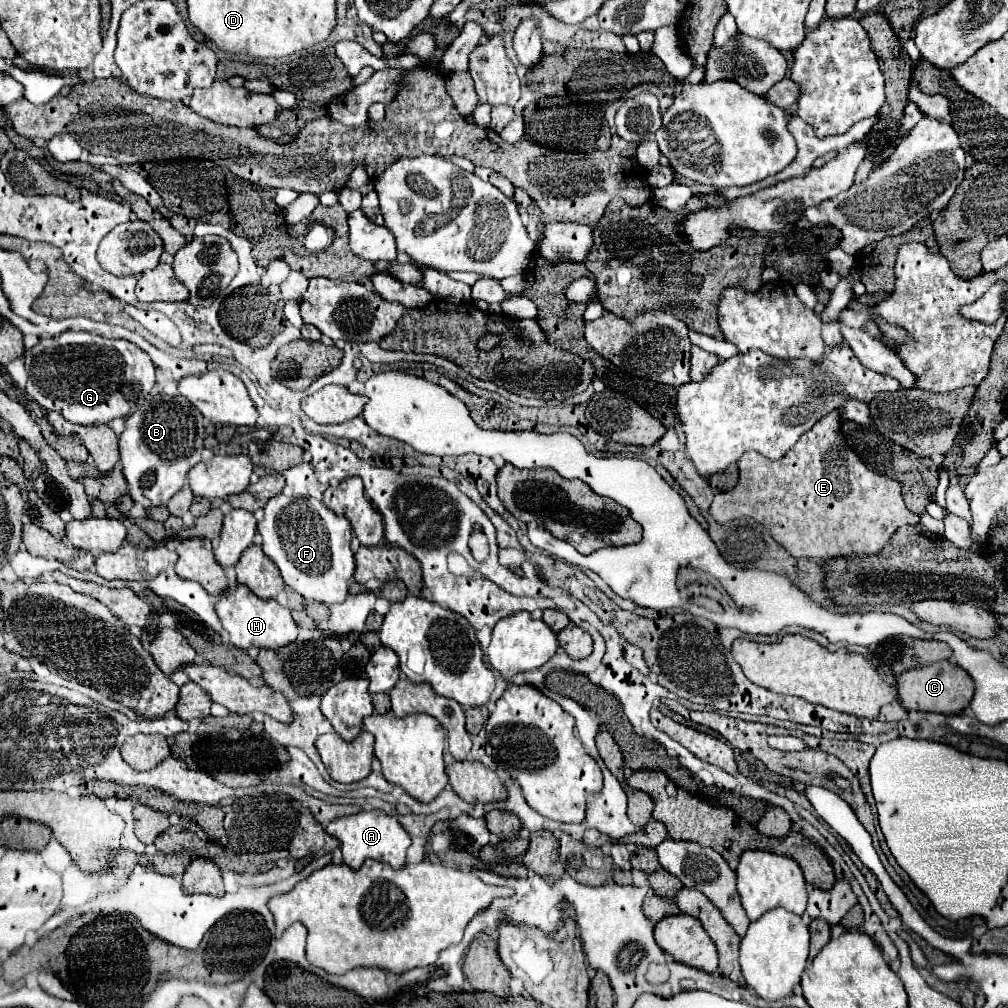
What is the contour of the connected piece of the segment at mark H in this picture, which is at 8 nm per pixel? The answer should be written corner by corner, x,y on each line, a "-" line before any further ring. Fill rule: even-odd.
234,585
232,589
228,589
216,603
216,613
222,621
222,627
230,633
230,643
238,649
280,649
294,643
298,635
298,627
286,607
278,605
274,599
258,599
244,585

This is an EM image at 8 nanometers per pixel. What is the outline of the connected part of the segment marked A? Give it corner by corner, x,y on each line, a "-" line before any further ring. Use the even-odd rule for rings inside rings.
366,811
366,813
356,813
348,817
334,819
326,831
340,841
340,849
344,855
344,863
350,869
360,869
366,859
376,859
392,865
394,869
400,869
406,865
406,849
410,847
410,835
402,829
396,817
386,815
384,811

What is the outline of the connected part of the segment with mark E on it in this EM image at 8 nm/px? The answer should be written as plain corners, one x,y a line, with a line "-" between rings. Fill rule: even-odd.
838,409
832,411
830,415
820,419
810,431
806,431
780,461
770,461
756,451
744,453
738,461
736,487
714,497
710,515
718,523
728,523
736,517
752,517
762,523
770,531
770,535
794,557
834,559
880,553
898,527
918,525
920,517
904,505
900,485
868,469
860,455
846,443
842,423
842,413

